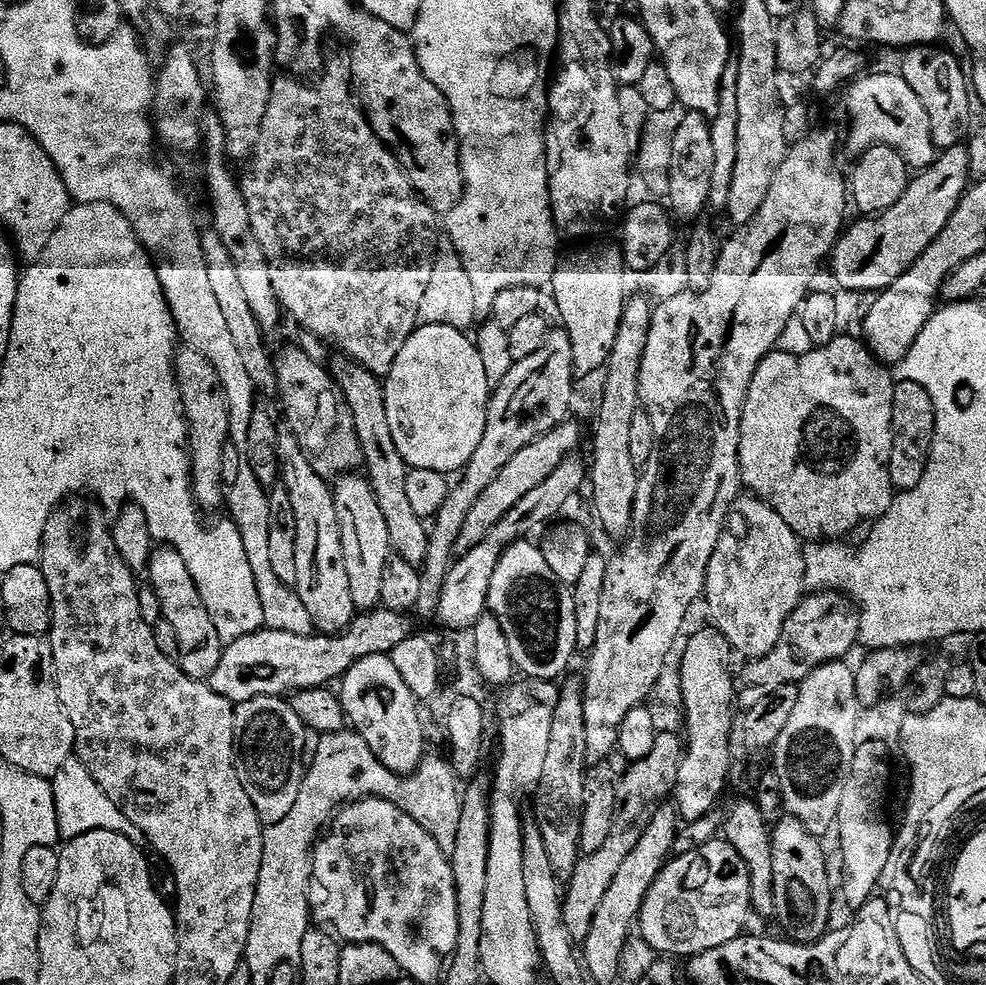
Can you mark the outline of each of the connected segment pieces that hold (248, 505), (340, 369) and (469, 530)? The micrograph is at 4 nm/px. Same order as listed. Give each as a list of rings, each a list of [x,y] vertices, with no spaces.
[[[241,463],[236,483],[226,492],[227,515],[237,524],[238,532],[242,536],[242,543],[246,548],[250,567],[254,570],[254,582],[258,586],[258,598],[262,598],[262,612],[265,625],[274,631],[285,631],[287,634],[313,635],[314,627],[306,606],[300,601],[297,591],[281,582],[274,574],[270,562],[270,500],[269,489],[260,484],[255,477],[254,470],[247,463]]]
[[[337,355],[334,364],[330,366],[336,384],[343,391],[343,396],[354,414],[356,434],[361,444],[364,470],[370,486],[378,500],[382,515],[388,526],[390,547],[401,560],[416,567],[423,567],[426,554],[429,553],[429,529],[422,524],[423,518],[419,511],[410,504],[406,492],[409,468],[398,453],[391,433],[389,418],[386,413],[384,388],[381,379],[357,364],[351,357]]]
[[[572,418],[565,420],[564,423],[551,428],[546,434],[534,438],[534,442],[521,443],[517,447],[520,449],[512,452],[510,462],[506,462],[506,466],[502,466],[502,470],[492,479],[490,486],[482,490],[478,502],[470,506],[466,514],[466,522],[460,531],[460,537],[456,539],[455,551],[457,553],[463,554],[472,547],[478,546],[487,532],[507,514],[516,502],[521,501],[526,494],[530,493],[530,490],[545,482],[564,459],[577,451],[576,447],[580,444],[580,428],[574,420]]]

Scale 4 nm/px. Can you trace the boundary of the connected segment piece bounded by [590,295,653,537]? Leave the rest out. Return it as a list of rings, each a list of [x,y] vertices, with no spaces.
[[[633,295],[626,301],[613,350],[604,368],[606,378],[602,388],[600,414],[596,433],[592,436],[592,504],[596,507],[596,516],[600,519],[601,526],[612,536],[623,537],[632,531],[638,466],[634,458],[630,458],[630,425],[634,414],[640,410],[641,360],[649,337],[652,309],[651,303],[648,304],[640,296]]]

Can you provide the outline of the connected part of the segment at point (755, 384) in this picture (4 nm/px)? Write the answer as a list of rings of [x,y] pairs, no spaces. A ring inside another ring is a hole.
[[[837,334],[826,345],[813,347],[801,356],[773,350],[761,361],[754,378],[750,382],[748,397],[744,403],[744,412],[740,416],[740,479],[743,487],[751,495],[765,500],[773,510],[794,530],[804,542],[836,542],[847,532],[856,528],[859,520],[875,521],[884,515],[894,499],[892,479],[888,473],[888,459],[892,449],[892,403],[894,402],[894,376],[885,365],[876,359],[876,355],[868,349],[863,339]]]

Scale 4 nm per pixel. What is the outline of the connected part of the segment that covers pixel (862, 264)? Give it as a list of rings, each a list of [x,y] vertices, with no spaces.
[[[959,143],[943,149],[936,163],[919,169],[909,179],[906,190],[892,206],[882,213],[856,218],[860,220],[851,221],[841,231],[830,253],[830,263],[833,278],[846,291],[883,292],[934,242],[970,186],[970,152],[964,147]]]

